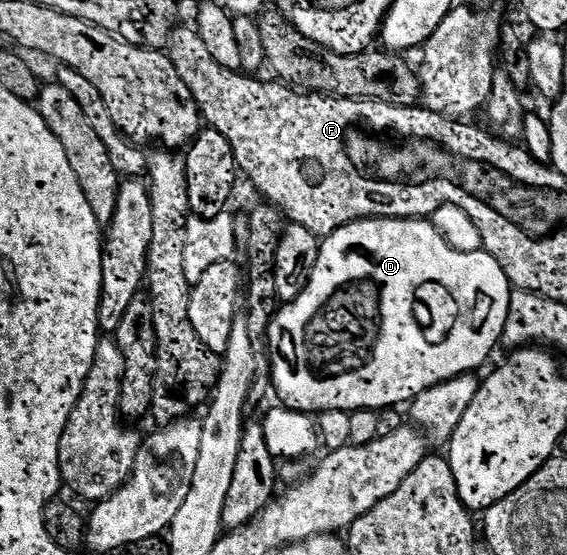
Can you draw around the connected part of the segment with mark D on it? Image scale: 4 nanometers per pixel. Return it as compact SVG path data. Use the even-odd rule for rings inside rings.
M369 217L360 219L342 225L337 231L333 231L329 236L322 238L319 246L319 258L317 259L317 267L313 267L313 275L309 275L309 283L305 287L305 291L301 291L301 295L297 295L297 299L290 303L284 304L278 310L278 313L272 319L271 325L268 327L266 335L266 350L271 359L271 384L273 386L273 393L280 397L278 399L284 406L293 409L297 412L306 413L310 415L318 415L329 411L330 409L346 409L354 411L356 409L390 409L392 407L402 406L404 403L410 403L417 395L421 395L421 391L425 391L429 387L433 387L442 381L456 377L461 373L475 373L487 361L487 356L495 349L495 344L498 346L503 339L503 328L505 327L505 319L509 315L509 303L511 302L511 295L513 286L511 280L505 275L505 271L501 271L501 263L497 263L497 259L493 259L493 255L484 253L482 249L477 251L457 251L450 245L448 241L439 234L439 229L434 223L427 219L404 219L402 217Z

